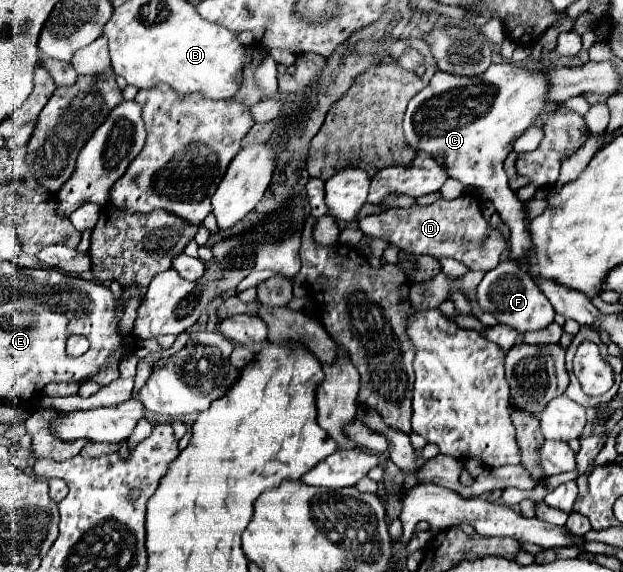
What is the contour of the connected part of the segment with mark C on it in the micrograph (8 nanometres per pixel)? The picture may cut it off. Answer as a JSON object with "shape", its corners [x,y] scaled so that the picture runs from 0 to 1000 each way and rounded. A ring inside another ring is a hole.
{"shape":[[[806,110],[806,114],[787,114],[780,128],[767,135],[735,135],[713,124],[700,124],[693,142],[655,180],[652,201],[648,201],[648,240],[658,257],[668,264],[690,267],[706,281],[706,288],[716,295],[719,309],[735,313],[742,323],[764,330],[774,348],[793,355],[796,369],[803,372],[803,383],[819,397],[819,425],[822,425],[822,449],[841,449],[854,428],[851,428],[851,407],[844,400],[848,379],[841,369],[841,355],[831,351],[828,337],[815,327],[815,309],[806,295],[806,281],[822,264],[825,243],[844,229],[860,208],[873,198],[876,187],[876,163],[880,163],[880,135],[870,124],[848,124],[831,117],[828,110]],[[780,205],[780,215],[764,215],[767,208]]]}

